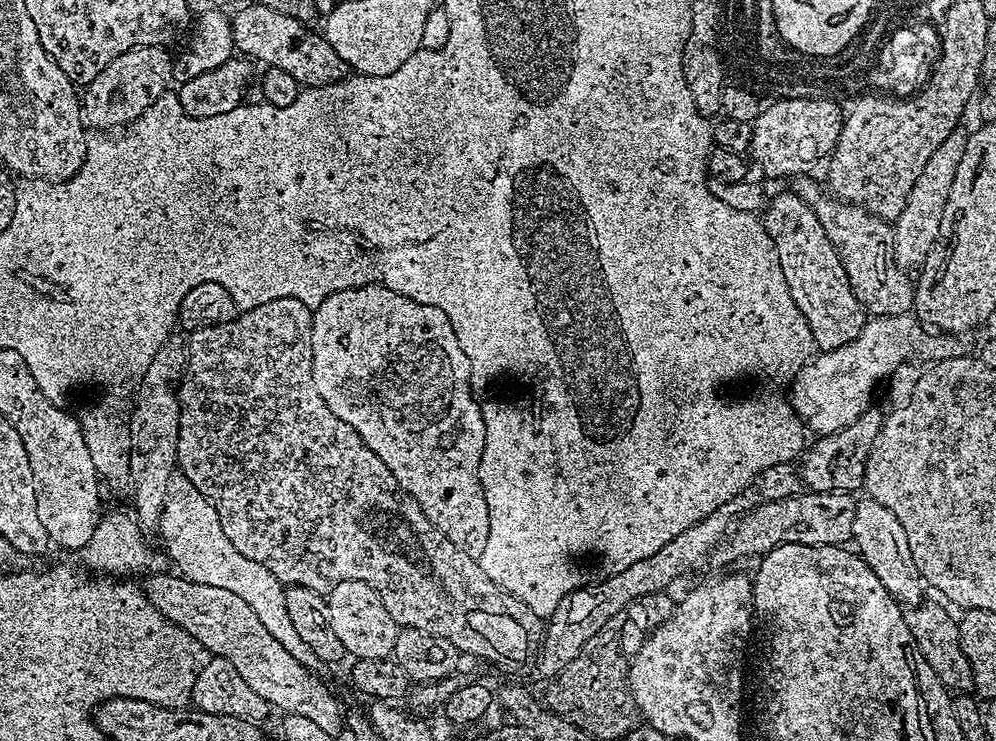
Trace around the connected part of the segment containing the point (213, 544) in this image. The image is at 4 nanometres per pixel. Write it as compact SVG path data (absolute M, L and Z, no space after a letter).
M189 487L188 500L169 499L162 517L162 529L164 528L164 542L168 546L168 556L176 563L175 571L185 580L193 580L206 586L222 586L222 590L230 590L247 602L250 610L258 614L262 626L270 630L270 634L281 644L286 646L289 654L294 654L302 667L316 670L322 662L306 642L294 630L294 622L290 622L290 614L286 610L286 598L284 597L285 585L281 584L266 566L238 554L226 538L222 530L222 522L213 506L200 491Z

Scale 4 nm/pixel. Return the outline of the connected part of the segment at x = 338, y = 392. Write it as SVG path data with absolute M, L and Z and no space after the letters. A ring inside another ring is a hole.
M364 284L361 288L347 288L330 294L316 307L312 314L312 338L310 341L310 384L316 389L316 393L324 399L326 406L342 422L351 426L357 434L386 462L386 466L398 478L398 482L409 492L422 506L422 510L430 518L430 522L436 525L442 534L450 537L457 535L460 528L460 520L452 516L456 512L456 504L448 493L448 488L473 488L480 486L480 453L484 450L486 442L486 426L481 401L476 401L472 393L472 379L474 373L472 364L466 358L466 350L458 342L458 334L454 334L454 326L450 318L443 310L433 304L423 304L418 300L411 300L402 294L395 292L385 284Z

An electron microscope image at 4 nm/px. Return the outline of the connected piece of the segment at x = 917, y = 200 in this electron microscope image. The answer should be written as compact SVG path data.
M952 133L940 144L938 150L922 168L914 189L910 192L906 207L894 221L896 261L902 267L921 265L927 261L926 257L934 242L939 240L943 231L944 215L948 212L950 190L953 188L954 175L958 164L965 152L965 137L959 133Z

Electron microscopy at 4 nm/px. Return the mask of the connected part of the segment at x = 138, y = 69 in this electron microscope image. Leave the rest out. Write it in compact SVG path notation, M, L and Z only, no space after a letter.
M160 44L140 45L132 48L126 54L119 55L114 61L98 74L97 78L91 80L82 92L81 107L82 114L87 125L98 127L98 130L116 130L125 124L132 123L142 115L160 96L167 93L168 84L171 85L173 74L172 54L161 47Z

